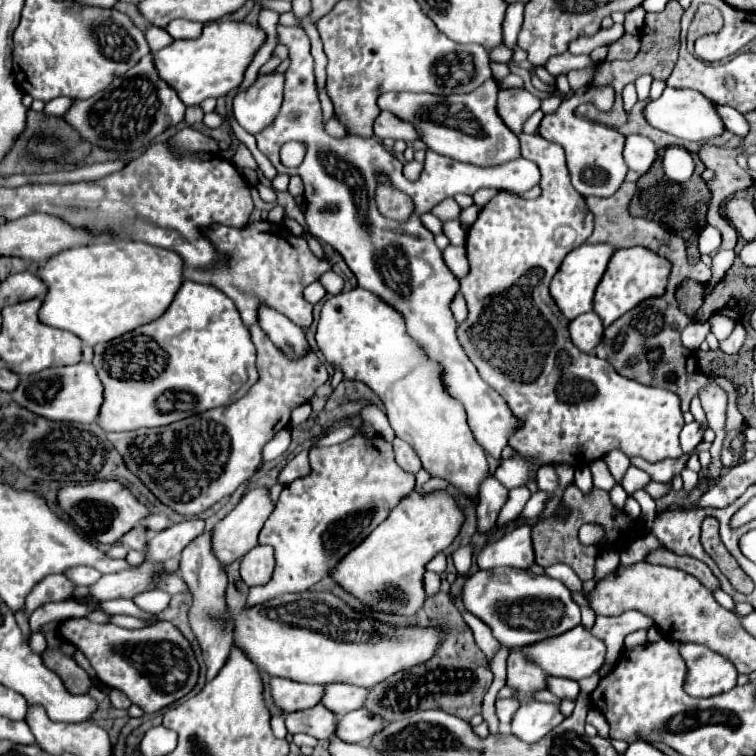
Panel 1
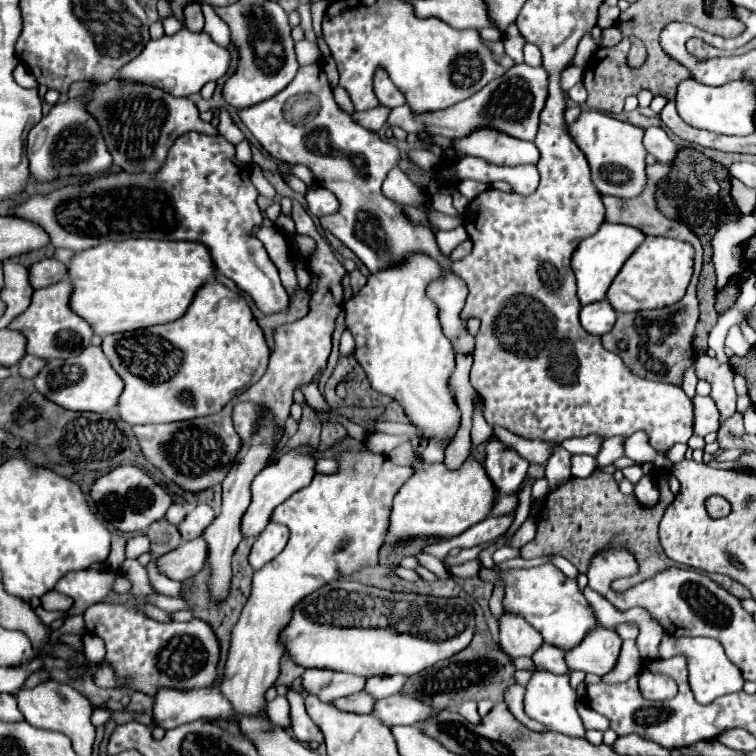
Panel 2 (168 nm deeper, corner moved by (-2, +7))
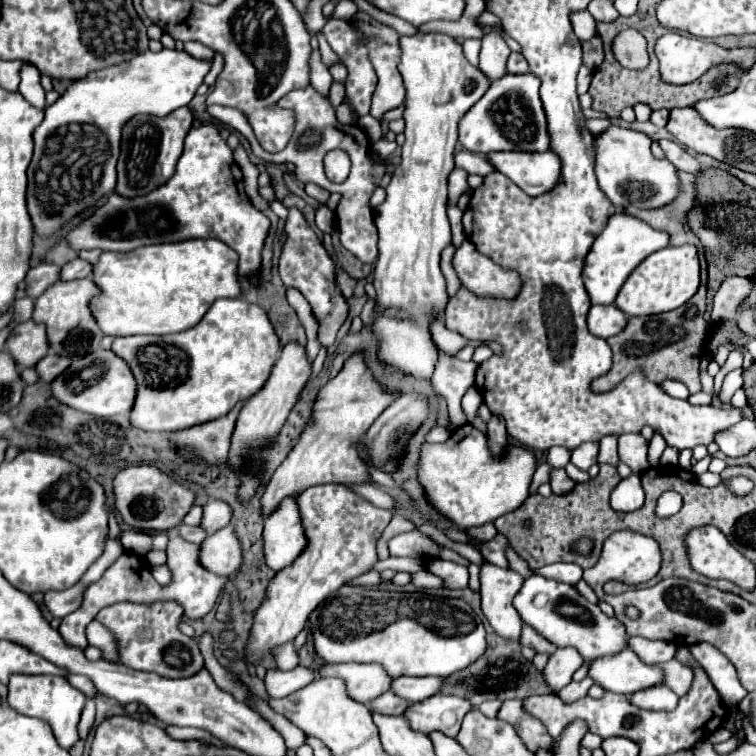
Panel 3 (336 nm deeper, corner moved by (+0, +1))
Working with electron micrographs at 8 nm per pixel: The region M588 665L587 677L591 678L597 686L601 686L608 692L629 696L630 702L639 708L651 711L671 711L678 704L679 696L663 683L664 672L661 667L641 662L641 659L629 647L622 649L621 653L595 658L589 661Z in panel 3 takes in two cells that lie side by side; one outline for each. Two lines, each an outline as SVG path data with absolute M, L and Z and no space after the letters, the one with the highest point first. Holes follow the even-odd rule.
M629 647L622 649L621 653L595 658L588 665L587 677L597 686L625 696L664 681L664 672L660 666L641 662Z
M660 683L634 692L629 699L632 704L645 710L671 711L678 704L679 696L666 684Z

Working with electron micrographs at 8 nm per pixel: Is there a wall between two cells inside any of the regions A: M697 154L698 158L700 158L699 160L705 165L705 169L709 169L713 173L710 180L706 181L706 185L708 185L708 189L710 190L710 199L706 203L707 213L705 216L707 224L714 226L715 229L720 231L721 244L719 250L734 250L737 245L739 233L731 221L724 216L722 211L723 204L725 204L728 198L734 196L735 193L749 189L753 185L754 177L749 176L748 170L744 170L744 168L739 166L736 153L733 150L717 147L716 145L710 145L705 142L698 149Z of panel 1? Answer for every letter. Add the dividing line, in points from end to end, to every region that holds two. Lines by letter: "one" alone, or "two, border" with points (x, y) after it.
A: one

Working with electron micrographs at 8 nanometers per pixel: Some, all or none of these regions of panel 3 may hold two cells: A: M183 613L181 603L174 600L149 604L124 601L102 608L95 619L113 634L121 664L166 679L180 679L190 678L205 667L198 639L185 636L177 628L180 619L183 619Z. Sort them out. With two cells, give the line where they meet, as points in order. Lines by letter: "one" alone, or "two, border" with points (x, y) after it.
A: one

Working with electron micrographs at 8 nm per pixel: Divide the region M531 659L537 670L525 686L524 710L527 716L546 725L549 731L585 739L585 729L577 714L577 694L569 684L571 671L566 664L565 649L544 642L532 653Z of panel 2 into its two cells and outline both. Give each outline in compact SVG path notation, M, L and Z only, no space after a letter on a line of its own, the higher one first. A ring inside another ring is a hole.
M544 642L532 653L532 662L536 669L555 673L566 673L569 671L565 659L565 649L557 648L556 645Z
M537 669L533 673L525 686L524 710L527 716L546 725L549 731L585 739L585 729L581 717L577 714L577 694L569 684L571 671L555 673Z

